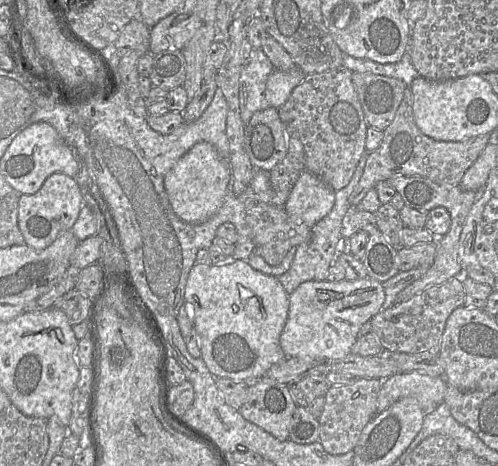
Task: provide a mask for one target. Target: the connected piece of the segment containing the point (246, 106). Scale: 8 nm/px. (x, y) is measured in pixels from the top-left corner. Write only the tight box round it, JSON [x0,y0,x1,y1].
[239,49,274,127]

